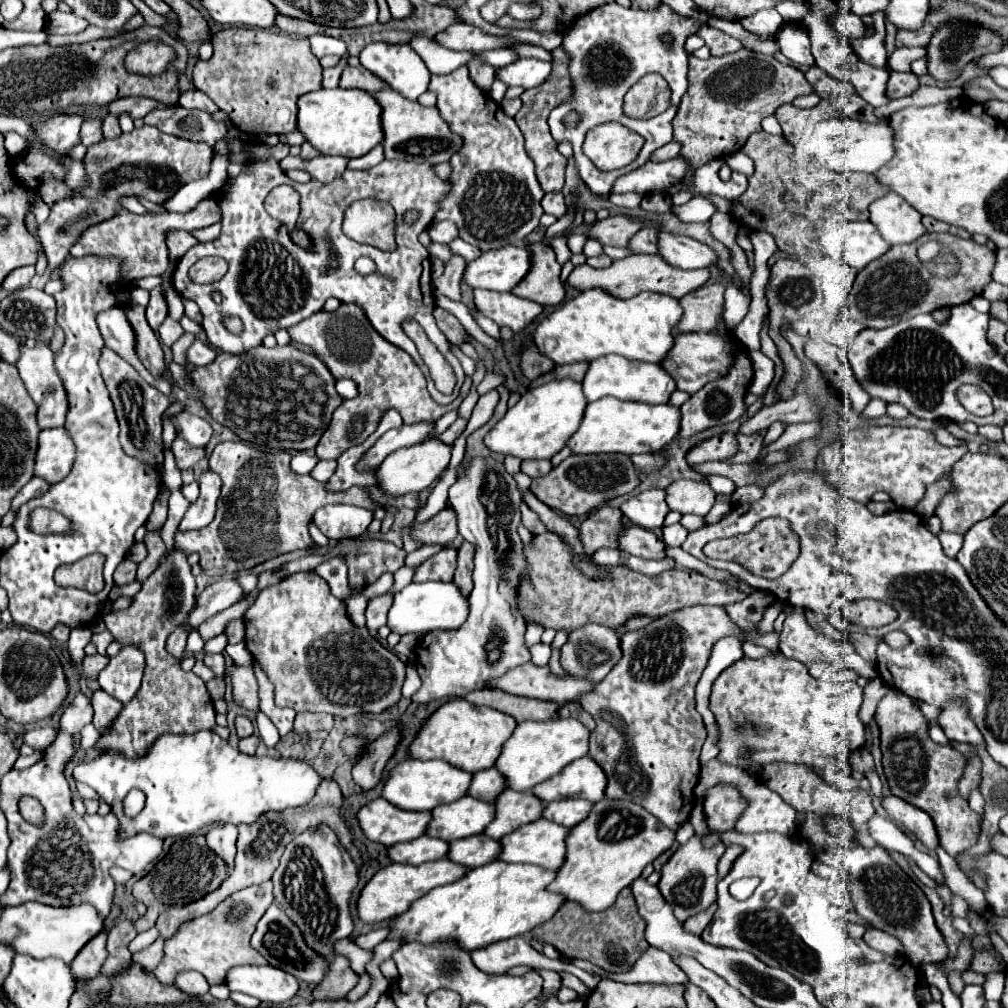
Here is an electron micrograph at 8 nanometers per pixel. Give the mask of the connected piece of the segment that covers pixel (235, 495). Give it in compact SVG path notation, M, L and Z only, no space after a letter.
M226 441L218 443L209 458L209 469L218 473L222 479L222 489L218 497L218 509L216 517L210 525L188 531L188 533L176 533L174 537L174 549L182 551L184 555L198 553L200 555L200 567L210 577L224 577L230 573L238 573L242 569L252 569L268 559L274 559L278 555L300 551L300 549L312 549L314 541L308 533L308 527L312 523L312 517L316 509L330 505L330 503L348 503L356 507L372 509L372 503L368 501L368 495L360 487L350 487L348 491L328 491L326 483L316 481L312 475L296 475L290 471L290 459L292 455L288 451L278 453L266 453L248 447L242 441Z

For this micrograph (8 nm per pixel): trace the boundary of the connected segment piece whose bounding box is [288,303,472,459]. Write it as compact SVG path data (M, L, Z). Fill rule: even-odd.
M342 303L340 309L336 309L334 313L326 313L326 311L314 313L312 317L290 327L288 333L292 341L312 347L318 353L318 357L328 365L328 369L336 379L350 377L358 383L358 391L360 391L356 399L344 401L336 409L330 429L324 433L324 437L316 445L318 459L338 459L346 449L362 443L370 433L374 433L376 419L380 419L380 413L384 409L396 407L402 413L404 423L408 425L420 423L420 421L436 423L444 413L458 409L462 399L472 389L472 379L466 377L466 383L462 385L460 395L456 401L452 401L452 405L446 405L446 407L436 405L436 401L430 399L424 375L416 367L412 357L406 351L388 345L388 341L384 341L372 329L372 325L368 325L368 319L364 317L362 309L356 305Z

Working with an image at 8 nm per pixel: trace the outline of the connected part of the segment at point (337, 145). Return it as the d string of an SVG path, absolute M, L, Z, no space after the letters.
M320 89L310 91L298 99L298 131L322 155L340 155L346 159L368 153L382 141L380 107L372 95L354 89Z

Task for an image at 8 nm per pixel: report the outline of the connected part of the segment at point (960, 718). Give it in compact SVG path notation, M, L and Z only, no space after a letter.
M958 703L946 705L940 715L938 715L938 725L942 727L942 731L946 733L946 737L950 741L960 741L960 743L968 743L972 747L982 747L984 741L980 737L978 727L972 723L968 709L964 709Z

